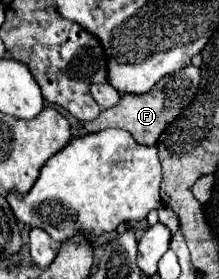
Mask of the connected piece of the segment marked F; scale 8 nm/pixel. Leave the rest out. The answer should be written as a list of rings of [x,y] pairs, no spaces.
[[[190,65],[184,71],[176,71],[168,77],[164,77],[160,83],[156,83],[156,87],[152,87],[152,91],[148,91],[148,95],[120,97],[120,103],[116,107],[102,111],[94,121],[82,123],[84,135],[88,135],[92,131],[104,131],[104,129],[124,129],[136,139],[136,143],[146,145],[146,147],[156,145],[160,135],[166,131],[166,127],[182,115],[182,111],[188,103],[192,103],[198,87],[200,87],[200,69]]]

